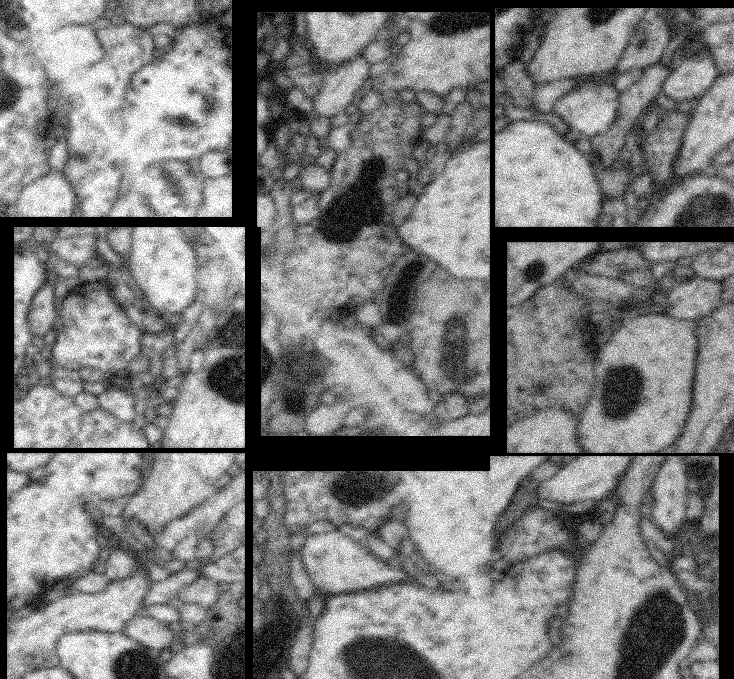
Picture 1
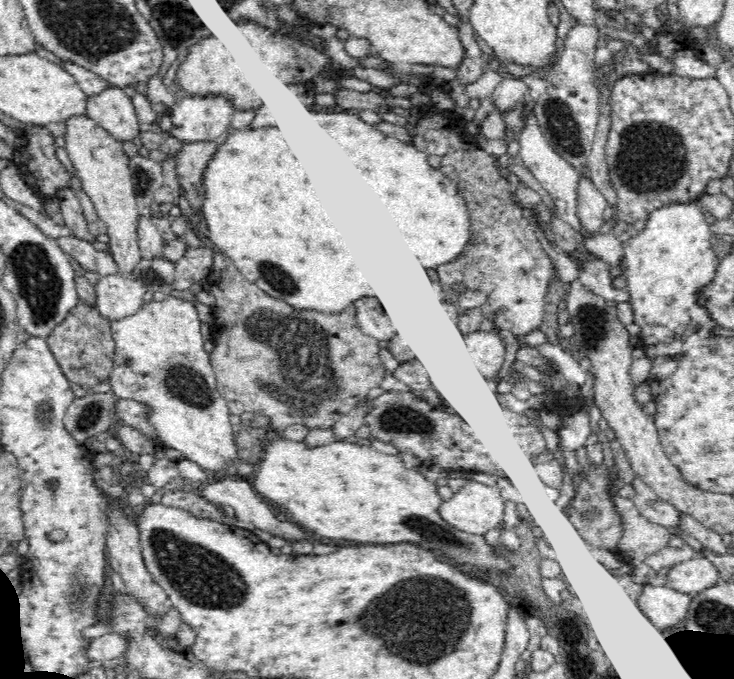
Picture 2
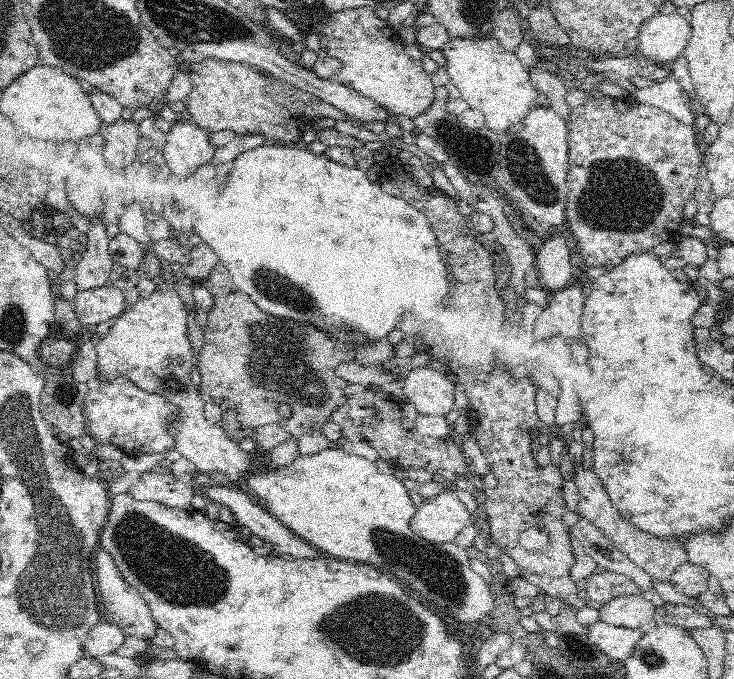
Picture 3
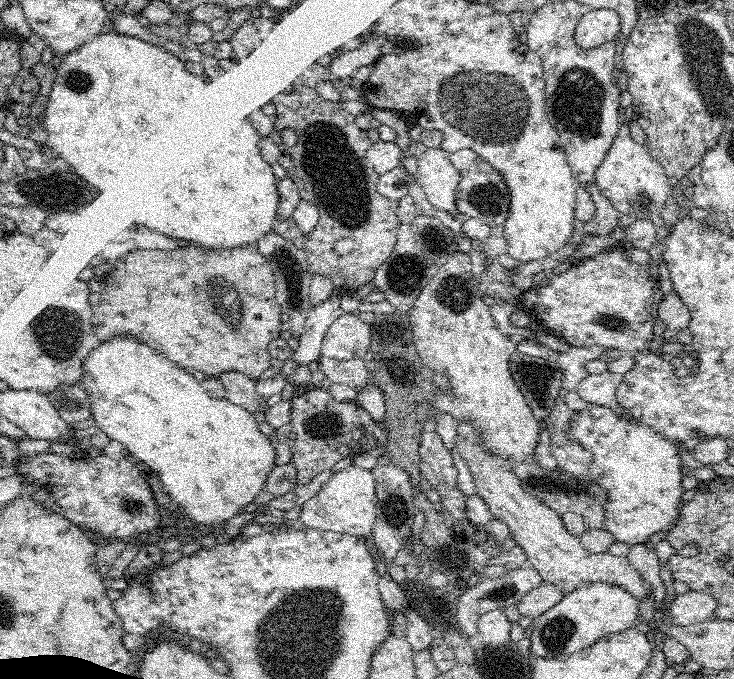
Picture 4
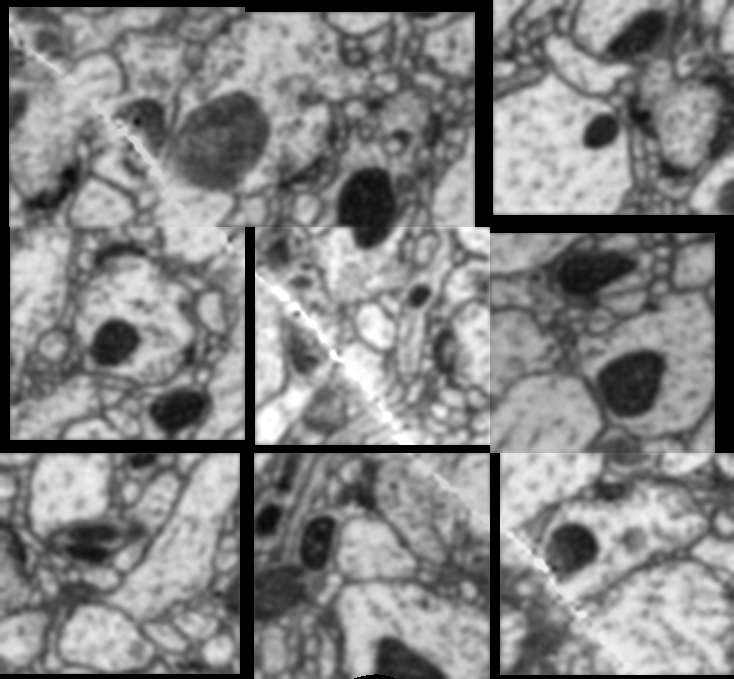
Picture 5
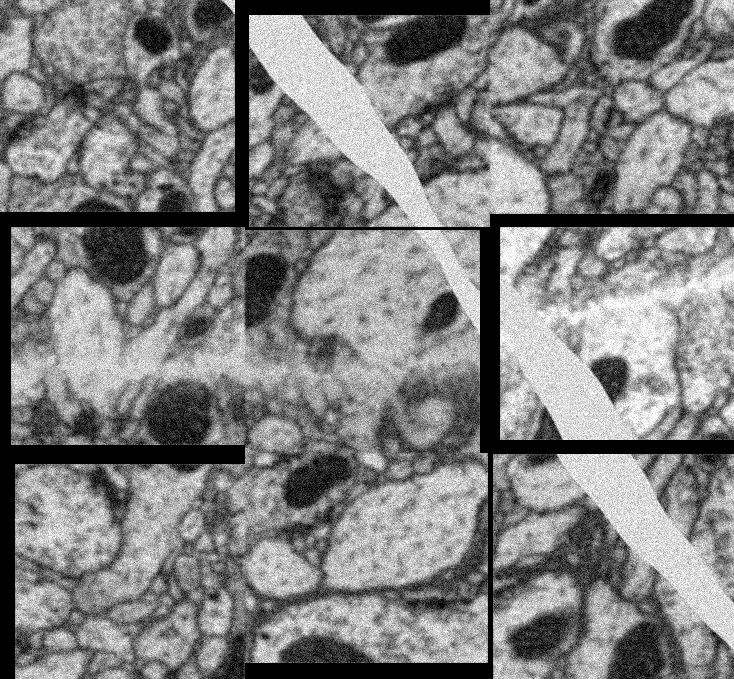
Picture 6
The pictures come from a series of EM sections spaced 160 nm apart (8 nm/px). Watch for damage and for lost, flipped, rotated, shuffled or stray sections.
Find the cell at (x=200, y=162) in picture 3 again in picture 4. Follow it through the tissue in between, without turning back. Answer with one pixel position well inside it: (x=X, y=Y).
(x=66, y=24)

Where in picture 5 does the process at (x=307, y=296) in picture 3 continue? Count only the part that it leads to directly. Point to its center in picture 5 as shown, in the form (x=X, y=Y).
(x=548, y=166)

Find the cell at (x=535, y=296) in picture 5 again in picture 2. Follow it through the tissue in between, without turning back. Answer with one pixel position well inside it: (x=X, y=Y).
(x=90, y=257)

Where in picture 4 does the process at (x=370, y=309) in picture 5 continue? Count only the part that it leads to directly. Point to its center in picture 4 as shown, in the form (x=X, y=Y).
(x=319, y=318)

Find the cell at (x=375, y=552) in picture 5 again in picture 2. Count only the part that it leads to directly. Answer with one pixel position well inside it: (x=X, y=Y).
(x=478, y=507)

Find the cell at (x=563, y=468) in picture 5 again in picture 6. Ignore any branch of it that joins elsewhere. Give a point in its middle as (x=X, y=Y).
(x=395, y=536)

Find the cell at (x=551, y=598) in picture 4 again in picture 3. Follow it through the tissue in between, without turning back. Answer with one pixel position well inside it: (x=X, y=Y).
(x=632, y=612)

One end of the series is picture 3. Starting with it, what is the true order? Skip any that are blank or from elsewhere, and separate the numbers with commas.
3, 2, 6, 1, 4, 5

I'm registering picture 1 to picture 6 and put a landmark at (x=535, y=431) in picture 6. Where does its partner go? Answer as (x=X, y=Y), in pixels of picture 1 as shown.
(x=578, y=405)

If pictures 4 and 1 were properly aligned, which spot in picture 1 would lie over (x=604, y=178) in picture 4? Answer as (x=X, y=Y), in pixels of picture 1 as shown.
(x=88, y=204)

